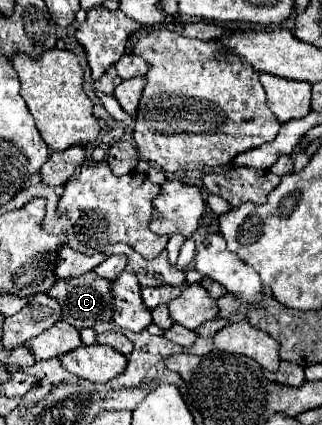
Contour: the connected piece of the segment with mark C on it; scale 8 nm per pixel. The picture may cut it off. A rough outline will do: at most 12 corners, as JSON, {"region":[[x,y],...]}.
{"region":[[58,279],[48,295],[76,329],[110,321],[110,281]]}

